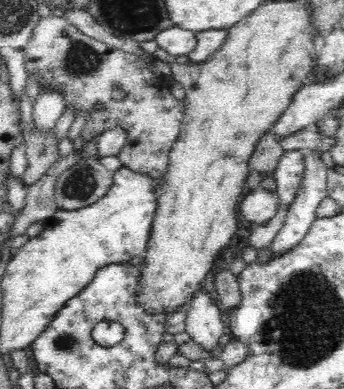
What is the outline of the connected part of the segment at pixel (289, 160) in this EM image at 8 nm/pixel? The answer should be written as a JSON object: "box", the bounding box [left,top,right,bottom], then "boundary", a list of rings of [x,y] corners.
{"box":[272,151,305,208],"boundary":[[[288,151],[279,159],[272,176],[276,181],[279,207],[289,208],[300,189],[305,171],[305,156],[300,151]]]}

